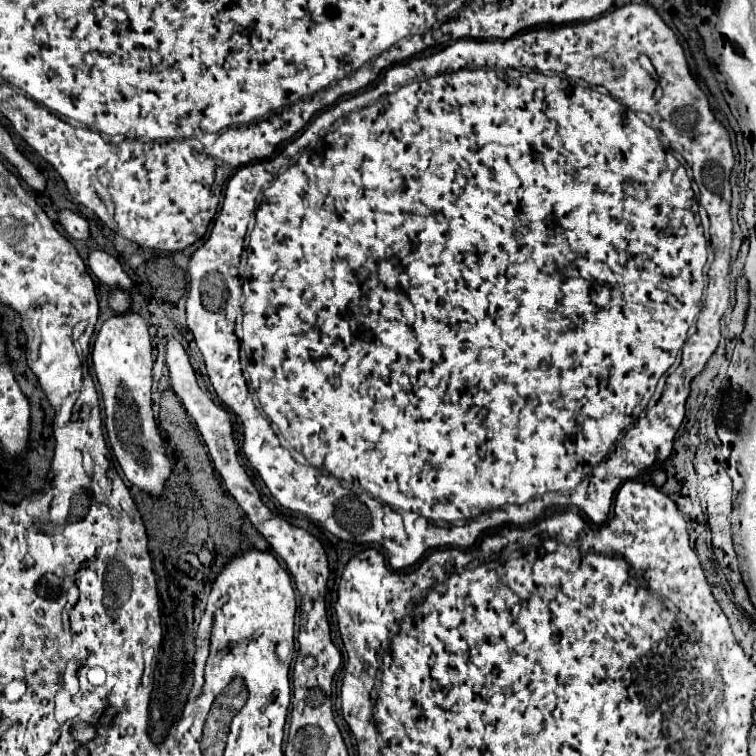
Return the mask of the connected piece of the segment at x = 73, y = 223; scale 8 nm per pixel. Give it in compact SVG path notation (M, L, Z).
M63 210L63 212L59 212L57 220L71 240L89 240L89 224L79 214L75 214L71 210Z

